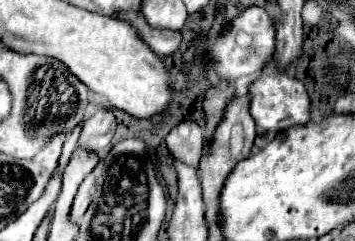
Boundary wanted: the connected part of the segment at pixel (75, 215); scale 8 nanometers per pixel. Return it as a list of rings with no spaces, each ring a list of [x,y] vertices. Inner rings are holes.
[[[89,174],[89,176],[83,180],[83,184],[79,186],[77,196],[75,196],[75,200],[73,200],[73,206],[71,206],[71,212],[69,212],[69,220],[71,220],[73,224],[77,224],[77,222],[83,218],[83,214],[85,214],[89,202],[91,202],[89,190],[93,188],[93,184],[95,184],[95,176]]]

